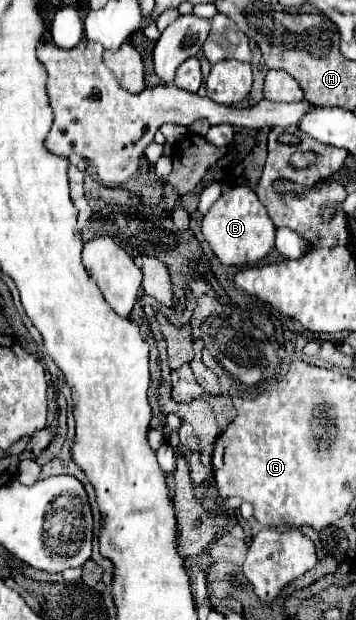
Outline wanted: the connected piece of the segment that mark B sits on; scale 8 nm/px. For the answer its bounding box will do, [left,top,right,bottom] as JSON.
[203,185,275,265]

